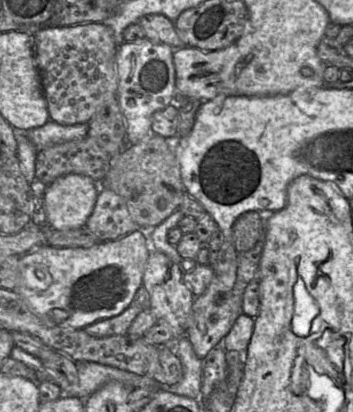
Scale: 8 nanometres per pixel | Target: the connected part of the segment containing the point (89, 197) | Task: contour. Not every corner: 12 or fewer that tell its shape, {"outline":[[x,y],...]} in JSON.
{"outline":[[70,173],[47,185],[47,228],[84,227],[99,184]]}

